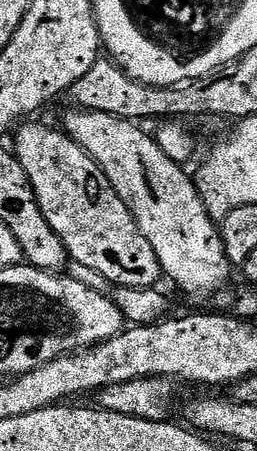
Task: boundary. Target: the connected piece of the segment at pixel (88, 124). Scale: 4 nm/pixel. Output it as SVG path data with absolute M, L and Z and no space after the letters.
M72 107L64 117L64 125L68 136L96 160L106 179L110 179L110 187L114 187L122 203L126 203L142 235L146 235L150 247L154 247L154 255L158 255L163 276L169 277L184 293L218 292L227 283L228 276L234 272L234 266L224 250L217 222L206 211L196 190L195 180L184 170L187 168L171 161L166 151L162 151L155 136L151 132L143 133L140 130L143 128L135 121L126 121L112 113L93 113L91 109Z

